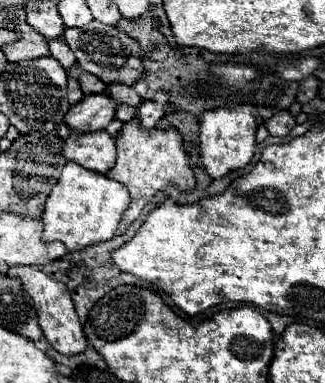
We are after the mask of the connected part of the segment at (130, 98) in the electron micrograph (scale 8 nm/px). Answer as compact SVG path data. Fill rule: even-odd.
M107 84L109 88L109 94L113 96L115 102L123 102L123 104L129 104L129 106L139 106L143 102L143 98L131 88L131 86L125 86L125 84Z

